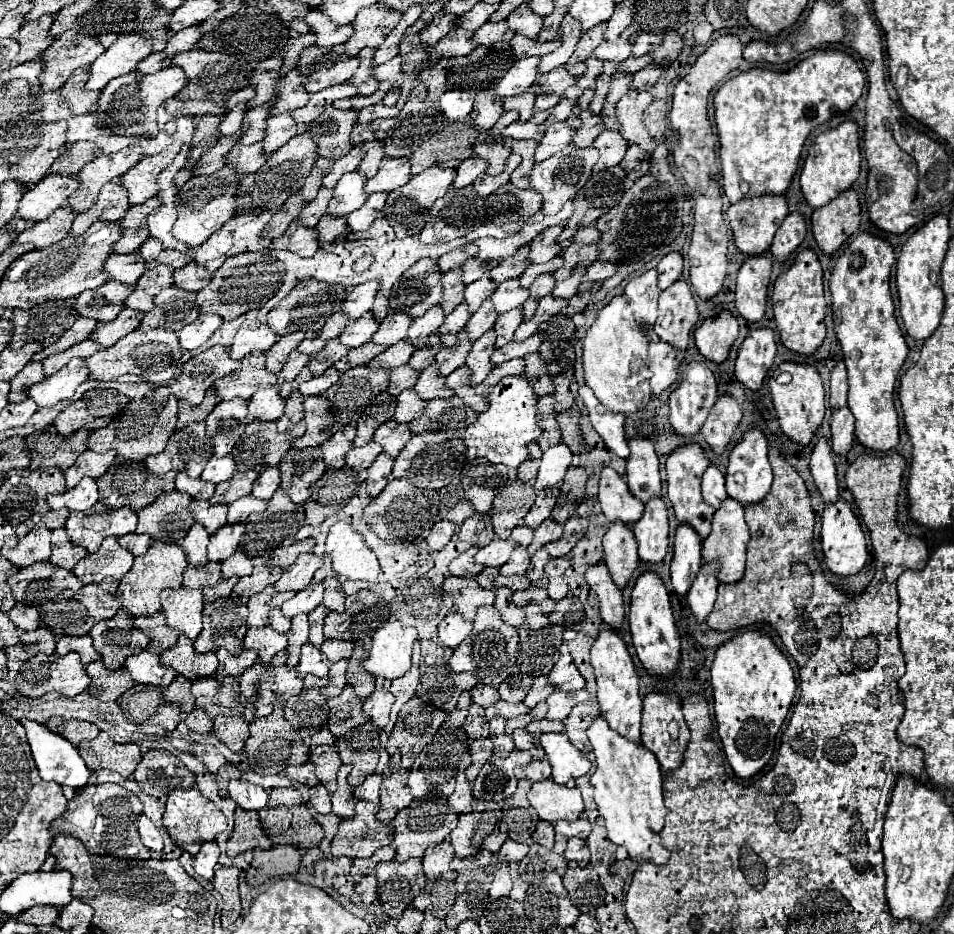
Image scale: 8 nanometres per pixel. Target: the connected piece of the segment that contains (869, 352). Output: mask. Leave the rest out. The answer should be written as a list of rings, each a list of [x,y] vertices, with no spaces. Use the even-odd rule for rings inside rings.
[[[859,232],[837,258],[829,278],[835,332],[849,374],[849,410],[857,420],[855,436],[863,446],[881,452],[891,450],[899,442],[899,420],[893,392],[909,350],[895,320],[895,306],[889,292],[893,262],[895,252],[885,238]]]

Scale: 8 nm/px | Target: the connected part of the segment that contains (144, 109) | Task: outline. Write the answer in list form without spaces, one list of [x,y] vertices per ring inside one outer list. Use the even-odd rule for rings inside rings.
[[[169,66],[163,68],[155,74],[137,74],[137,72],[129,72],[121,78],[111,80],[99,94],[99,102],[97,102],[97,110],[93,112],[101,126],[101,132],[111,132],[111,134],[121,134],[121,136],[145,136],[145,138],[153,138],[157,136],[157,108],[161,106],[163,100],[175,96],[183,86],[187,84],[187,76],[183,74],[183,70],[179,70],[177,66]]]

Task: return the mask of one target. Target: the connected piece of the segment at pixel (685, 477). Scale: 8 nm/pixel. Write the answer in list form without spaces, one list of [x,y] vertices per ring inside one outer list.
[[[683,444],[679,448],[675,448],[665,464],[665,472],[667,472],[667,496],[673,504],[677,522],[687,522],[695,528],[695,532],[701,536],[701,540],[707,538],[707,534],[711,532],[711,516],[713,516],[713,508],[709,504],[705,504],[703,496],[701,496],[701,476],[705,472],[705,468],[709,466],[709,458],[705,456],[703,448],[699,444]]]

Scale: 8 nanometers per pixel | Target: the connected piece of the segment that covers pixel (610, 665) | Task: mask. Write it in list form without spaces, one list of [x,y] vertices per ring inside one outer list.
[[[601,624],[595,644],[591,646],[591,666],[597,678],[597,700],[601,706],[603,718],[609,722],[613,730],[623,734],[625,738],[639,742],[641,738],[641,696],[639,696],[639,676],[635,672],[633,660],[629,656],[627,644],[621,634],[607,624]]]

